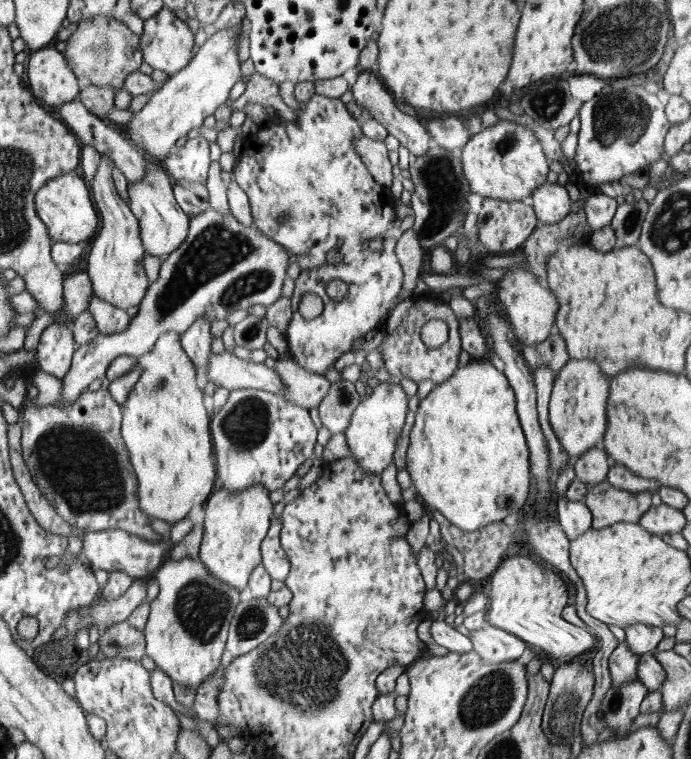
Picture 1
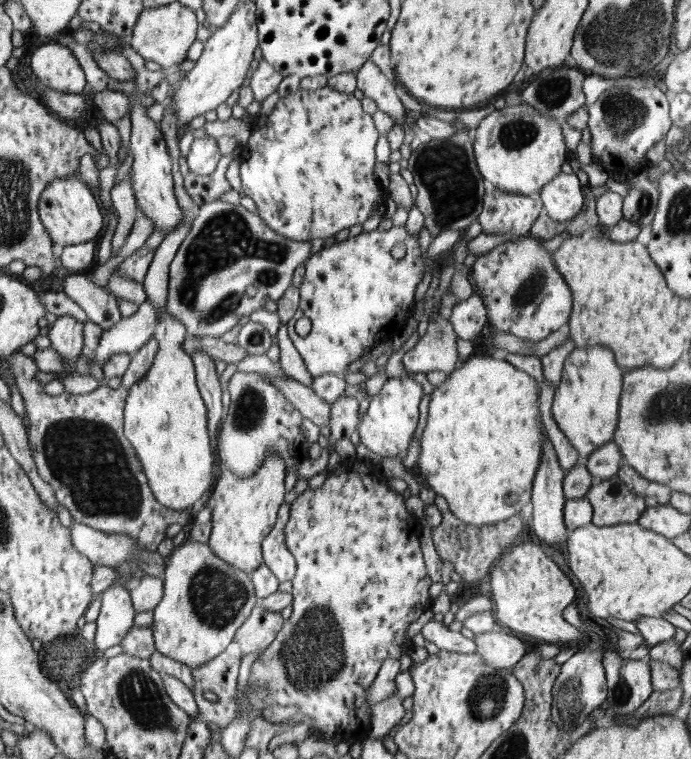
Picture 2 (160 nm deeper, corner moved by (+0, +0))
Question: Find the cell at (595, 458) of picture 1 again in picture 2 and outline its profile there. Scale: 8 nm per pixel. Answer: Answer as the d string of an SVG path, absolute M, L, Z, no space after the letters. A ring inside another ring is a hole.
M613 440L608 441L583 460L586 462L594 482L616 476L624 462L622 451Z

